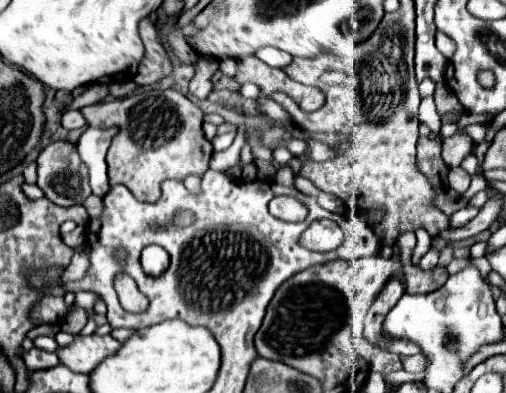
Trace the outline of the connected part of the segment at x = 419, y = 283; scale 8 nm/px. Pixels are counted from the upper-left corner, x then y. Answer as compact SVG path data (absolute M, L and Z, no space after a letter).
M411 265L405 271L405 291L407 293L431 293L447 281L449 273L445 267L433 267L423 271L419 265Z

